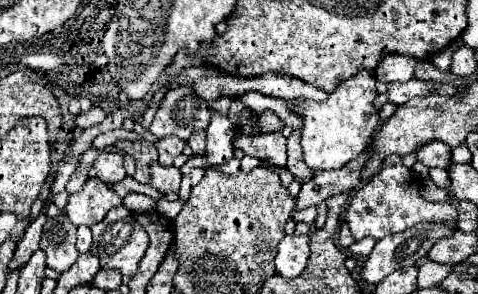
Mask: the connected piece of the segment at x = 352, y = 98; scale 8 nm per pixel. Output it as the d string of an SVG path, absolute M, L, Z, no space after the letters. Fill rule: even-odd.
M360 69L354 77L340 81L338 87L322 103L312 99L276 99L282 101L290 111L300 113L304 117L302 149L306 165L316 171L326 171L326 169L340 169L348 161L356 159L368 147L368 141L380 119L378 109L372 105L376 95L378 91L374 73Z

